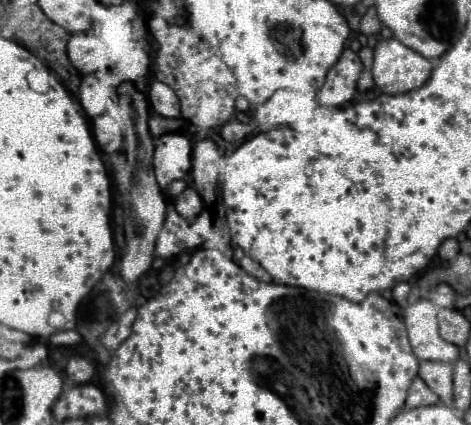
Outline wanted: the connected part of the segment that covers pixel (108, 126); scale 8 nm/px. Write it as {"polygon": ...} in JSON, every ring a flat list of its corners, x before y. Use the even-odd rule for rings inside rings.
{"polygon":[[100,115,92,121,92,131,96,137,96,143,106,153,116,153,122,147,122,129,116,125,114,119,108,115]]}

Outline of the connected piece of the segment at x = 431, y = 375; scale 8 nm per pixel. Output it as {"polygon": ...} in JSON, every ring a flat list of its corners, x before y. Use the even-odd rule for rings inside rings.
{"polygon":[[420,363,420,377,442,399,444,405,452,403,452,365,450,363]]}

